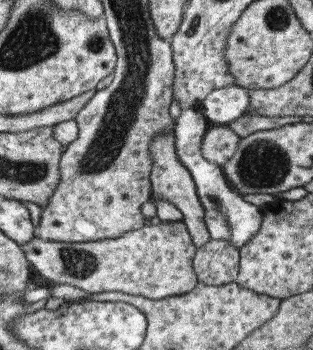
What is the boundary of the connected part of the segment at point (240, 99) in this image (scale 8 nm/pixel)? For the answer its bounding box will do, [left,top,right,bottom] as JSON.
[200,84,247,124]

